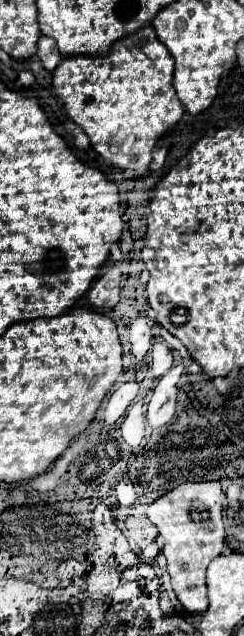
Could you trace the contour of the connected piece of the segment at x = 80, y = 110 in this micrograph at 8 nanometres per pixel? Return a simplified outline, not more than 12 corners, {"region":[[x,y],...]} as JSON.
{"region":[[152,26],[64,56],[52,86],[114,168],[142,176],[182,118]]}

